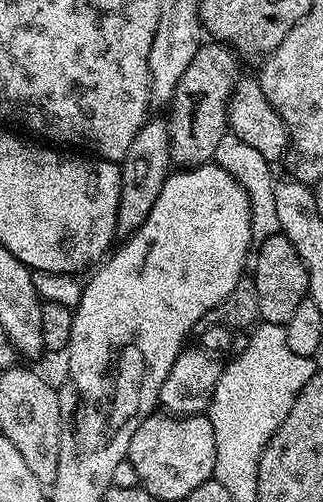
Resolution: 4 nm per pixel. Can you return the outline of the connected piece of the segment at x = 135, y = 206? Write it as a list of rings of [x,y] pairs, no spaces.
[[[146,120],[140,127],[136,139],[132,139],[132,147],[128,147],[128,155],[124,155],[120,168],[122,182],[120,183],[117,236],[125,239],[140,228],[144,219],[148,219],[148,211],[156,207],[156,199],[160,199],[160,191],[172,172],[169,124],[165,120]]]

